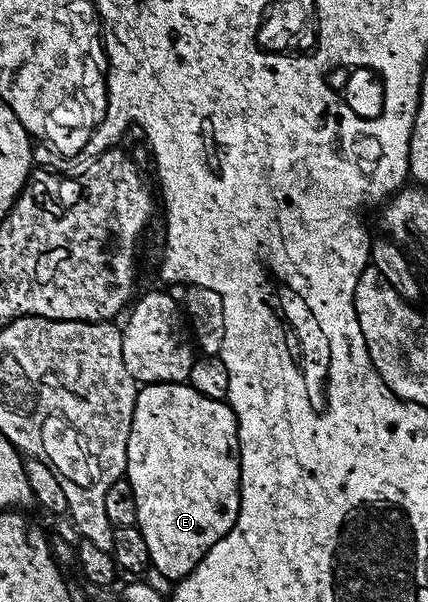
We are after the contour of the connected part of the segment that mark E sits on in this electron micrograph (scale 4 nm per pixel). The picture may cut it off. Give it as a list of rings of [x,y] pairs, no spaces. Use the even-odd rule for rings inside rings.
[[[146,383],[138,390],[135,413],[131,417],[131,437],[127,437],[127,465],[124,478],[135,493],[135,526],[147,541],[149,562],[172,581],[184,579],[199,561],[233,528],[241,500],[241,458],[237,456],[237,418],[223,399],[203,397],[183,383]]]

